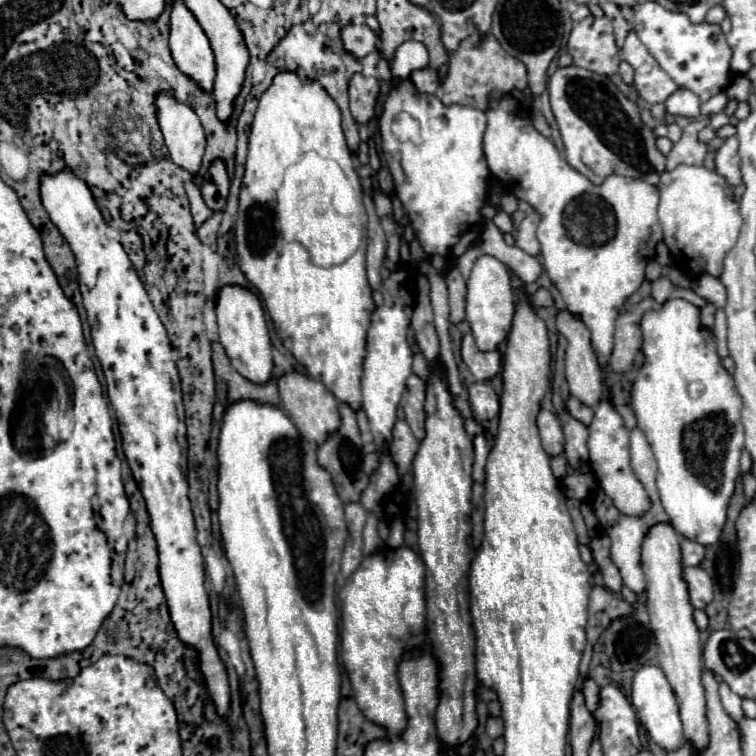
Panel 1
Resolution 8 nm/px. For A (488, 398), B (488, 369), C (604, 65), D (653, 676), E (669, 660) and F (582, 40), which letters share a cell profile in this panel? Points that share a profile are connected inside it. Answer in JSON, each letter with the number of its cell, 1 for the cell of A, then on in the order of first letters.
{"A":1,"B":2,"C":3,"D":4,"E":5,"F":3}

